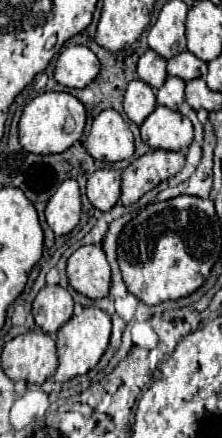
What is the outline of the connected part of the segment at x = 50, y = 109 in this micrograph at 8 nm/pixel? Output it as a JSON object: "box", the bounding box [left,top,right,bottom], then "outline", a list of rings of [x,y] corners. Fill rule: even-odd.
{"box":[19,91,85,155],"outline":[[[47,91],[37,95],[33,101],[29,101],[23,109],[21,121],[19,121],[19,141],[25,151],[37,153],[37,155],[49,155],[49,153],[63,153],[73,143],[79,141],[85,127],[85,107],[83,103],[73,97],[71,93],[57,93]]]}

